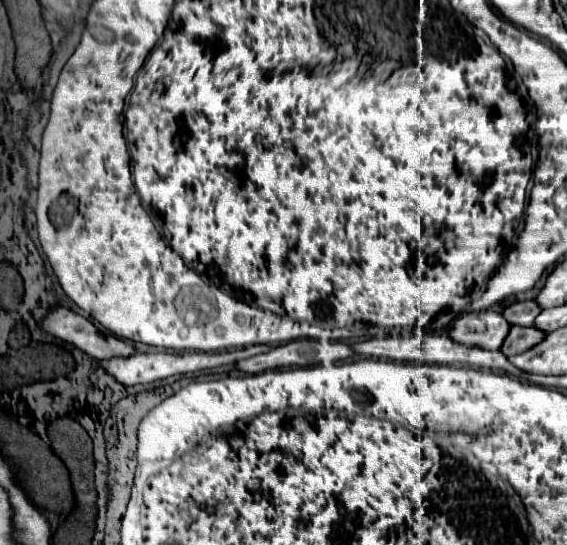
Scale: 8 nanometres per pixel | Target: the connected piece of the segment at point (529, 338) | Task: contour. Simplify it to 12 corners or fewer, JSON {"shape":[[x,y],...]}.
{"shape":[[510,327],[500,351],[524,353],[544,339],[536,327]]}

